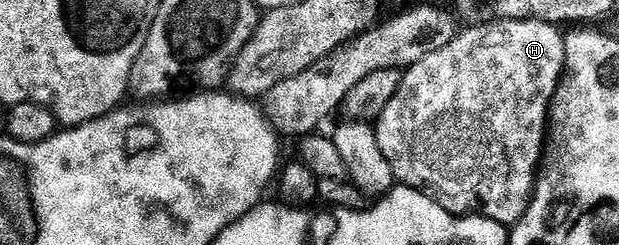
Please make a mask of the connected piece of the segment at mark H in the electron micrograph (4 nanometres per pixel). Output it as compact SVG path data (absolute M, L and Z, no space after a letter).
M526 18L525 20L490 20L484 26L471 26L455 35L455 38L439 53L425 56L417 64L413 64L402 75L402 82L396 95L389 100L384 110L374 123L375 138L378 140L381 152L388 158L392 166L392 172L402 185L422 188L427 192L434 192L444 199L452 198L463 206L468 206L468 211L484 218L491 218L494 222L511 228L520 222L527 209L531 207L532 195L535 192L537 171L545 157L545 139L549 134L549 111L551 109L551 97L555 95L555 89L559 86L559 79L563 76L563 67L567 60L564 35L559 34L560 27L550 22Z

